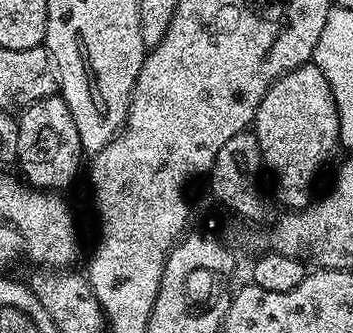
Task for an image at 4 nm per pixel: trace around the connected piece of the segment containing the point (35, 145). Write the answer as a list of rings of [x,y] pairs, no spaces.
[[[58,94],[43,98],[20,113],[17,168],[32,187],[42,190],[65,190],[61,188],[67,187],[80,172],[82,175],[81,156],[83,157],[83,149],[79,130],[62,96]]]

